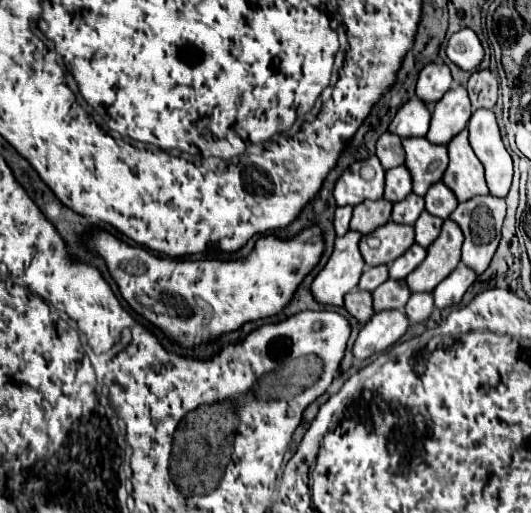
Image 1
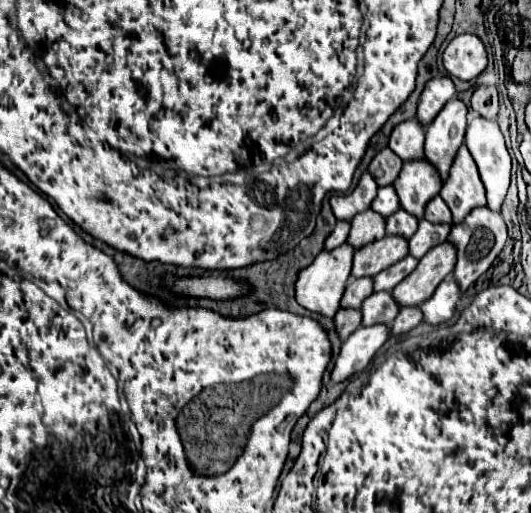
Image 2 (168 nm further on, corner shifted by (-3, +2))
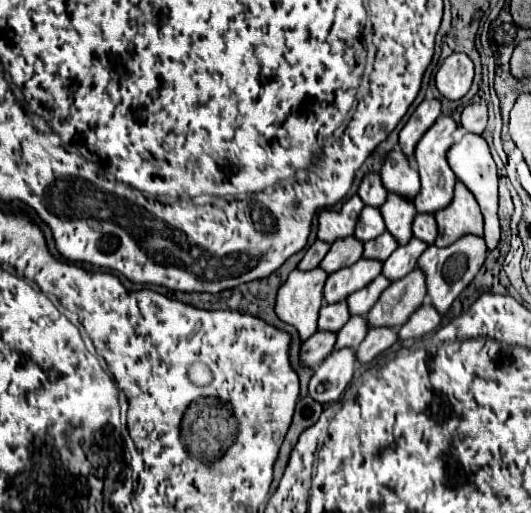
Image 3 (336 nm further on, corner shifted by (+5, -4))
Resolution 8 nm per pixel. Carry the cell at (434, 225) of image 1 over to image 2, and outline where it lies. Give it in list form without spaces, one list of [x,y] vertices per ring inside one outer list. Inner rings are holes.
[[[420,219],[418,231],[414,233],[414,237],[410,239],[410,255],[414,255],[416,259],[422,259],[422,255],[432,249],[434,245],[440,245],[448,239],[450,233],[450,225],[436,225],[430,223],[428,219]]]

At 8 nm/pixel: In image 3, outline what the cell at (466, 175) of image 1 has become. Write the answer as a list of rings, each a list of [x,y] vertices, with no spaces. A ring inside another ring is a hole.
[[[458,181],[452,203],[436,213],[438,237],[434,241],[436,247],[448,247],[456,239],[464,235],[480,235],[482,237],[482,213],[474,199],[474,195]]]

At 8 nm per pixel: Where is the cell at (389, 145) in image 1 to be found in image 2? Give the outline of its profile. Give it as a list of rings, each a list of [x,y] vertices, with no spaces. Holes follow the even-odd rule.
[[[384,147],[380,153],[376,153],[376,157],[368,165],[368,169],[376,177],[378,185],[390,185],[390,183],[394,183],[394,179],[400,173],[402,161],[400,161],[400,157],[396,157],[396,153],[392,153],[392,151],[388,151],[388,147]]]

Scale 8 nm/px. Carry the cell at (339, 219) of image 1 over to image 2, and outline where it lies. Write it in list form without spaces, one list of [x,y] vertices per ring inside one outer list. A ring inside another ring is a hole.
[[[338,221],[334,231],[330,233],[330,237],[326,239],[326,249],[336,249],[336,247],[344,245],[346,239],[348,239],[348,231],[350,231],[350,223],[348,221]]]

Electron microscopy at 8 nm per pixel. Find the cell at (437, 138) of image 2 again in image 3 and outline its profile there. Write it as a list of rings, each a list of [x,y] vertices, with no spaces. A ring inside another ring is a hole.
[[[442,115],[438,117],[438,121],[424,133],[424,137],[420,139],[418,147],[416,147],[416,153],[414,153],[414,159],[416,159],[416,167],[418,167],[418,173],[420,173],[420,183],[422,183],[422,189],[420,189],[420,195],[414,199],[414,207],[418,213],[430,213],[434,215],[436,211],[440,211],[442,207],[448,207],[450,201],[452,201],[452,195],[454,195],[454,185],[456,185],[456,175],[450,171],[448,163],[446,163],[446,153],[448,149],[452,147],[454,139],[452,139],[452,133],[456,131],[456,121],[448,115]]]

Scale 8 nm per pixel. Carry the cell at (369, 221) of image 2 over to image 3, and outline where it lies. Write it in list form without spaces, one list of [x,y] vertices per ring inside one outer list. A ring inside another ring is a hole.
[[[348,237],[348,239],[340,239],[338,243],[332,243],[328,255],[324,255],[318,267],[324,269],[326,273],[334,273],[338,269],[350,267],[360,257],[362,257],[362,243],[356,237]]]

